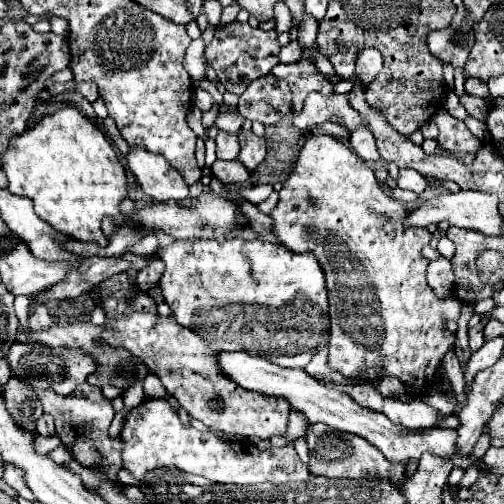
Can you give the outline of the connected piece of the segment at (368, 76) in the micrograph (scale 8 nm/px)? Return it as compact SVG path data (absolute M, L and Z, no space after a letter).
M367 48L367 50L359 52L356 60L356 78L357 82L361 84L361 90L367 90L371 80L379 74L381 66L383 66L383 60L377 50Z

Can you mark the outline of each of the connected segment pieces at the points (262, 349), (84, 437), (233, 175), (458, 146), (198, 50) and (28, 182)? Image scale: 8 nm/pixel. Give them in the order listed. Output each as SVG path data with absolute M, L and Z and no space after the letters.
M261 238L181 241L153 254L165 264L161 294L177 322L203 336L211 348L245 350L273 364L305 368L315 352L327 346L325 276L311 252L297 254Z
M83 382L71 396L59 396L51 388L49 390L37 390L43 410L55 418L57 434L63 440L63 446L67 446L77 462L83 466L91 464L101 464L111 478L117 478L117 470L123 466L121 464L121 438L111 438L109 436L109 426L111 426L111 400L101 396L99 386L91 386Z
M215 160L215 164L211 166L211 174L223 182L223 184L237 184L237 182L245 182L251 178L251 172L247 168L243 168L243 164L239 164L239 160Z
M441 108L433 120L439 126L437 140L443 150L455 152L455 154L467 154L467 152L477 154L479 148L483 148L483 142L469 132L465 122L453 118L445 108Z
M197 38L189 44L189 48L185 52L183 66L191 74L191 78L195 78L195 80L205 78L205 54L203 54L203 50L205 50L205 42L203 42L203 38Z
M65 106L55 114L43 116L37 124L29 126L25 132L11 136L7 150L1 154L1 168L9 180L7 190L19 196L27 196L33 202L35 214L41 220L51 224L57 232L63 232L75 240L95 242L99 246L105 246L107 236L101 230L101 218L109 214L117 222L123 220L119 212L119 202L127 196L125 170L113 146L107 142L105 134L75 106Z

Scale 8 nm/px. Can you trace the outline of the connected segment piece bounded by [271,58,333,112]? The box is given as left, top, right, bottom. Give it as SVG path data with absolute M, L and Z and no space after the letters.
M301 58L299 62L293 64L277 64L271 70L273 76L279 76L285 80L293 92L293 110L299 112L303 106L305 96L315 90L321 94L331 94L333 92L333 82L329 82L323 74L317 72L315 64L309 62L307 58Z

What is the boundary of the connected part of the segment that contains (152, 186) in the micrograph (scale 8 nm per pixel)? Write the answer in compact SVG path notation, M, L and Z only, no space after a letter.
M129 148L125 154L127 168L131 170L137 186L153 200L183 200L189 198L185 180L163 160L159 154L151 154L145 148Z

